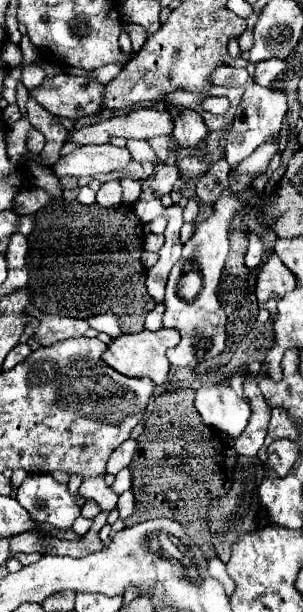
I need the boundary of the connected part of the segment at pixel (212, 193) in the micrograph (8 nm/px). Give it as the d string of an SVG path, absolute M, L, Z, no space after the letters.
M222 157L212 165L212 169L202 175L196 183L196 197L202 207L214 207L220 193L226 189L226 171L230 171L230 165Z

